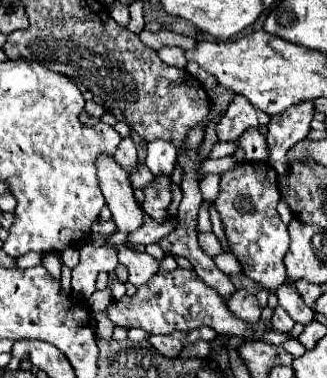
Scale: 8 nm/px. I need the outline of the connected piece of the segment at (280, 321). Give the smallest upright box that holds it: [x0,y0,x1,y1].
[272,306,294,334]

